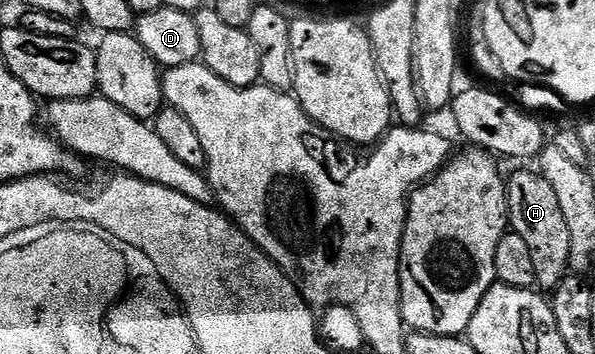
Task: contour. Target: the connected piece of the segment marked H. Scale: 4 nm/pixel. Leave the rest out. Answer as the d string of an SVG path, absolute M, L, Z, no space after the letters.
M517 171L507 179L509 197L510 228L514 234L523 237L534 262L536 284L545 291L558 286L570 270L569 227L560 213L559 200L551 183L541 174L531 171Z

